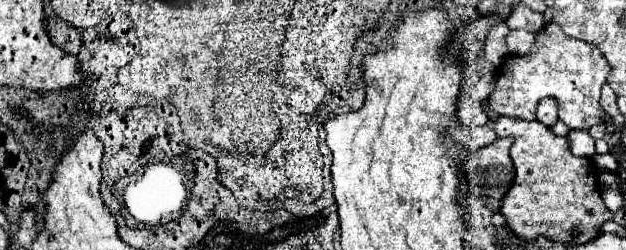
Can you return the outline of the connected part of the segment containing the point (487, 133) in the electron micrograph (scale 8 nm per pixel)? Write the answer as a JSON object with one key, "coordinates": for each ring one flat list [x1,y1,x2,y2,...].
{"coordinates":[[485,124,485,126,477,126,477,128,459,128,453,132,453,138,457,142,465,144,467,152,473,154,475,150,491,144,497,138,497,134,489,124]]}

